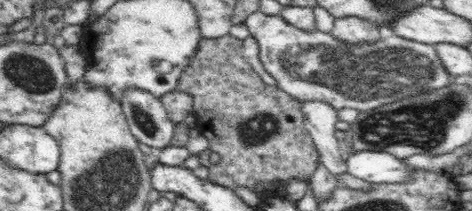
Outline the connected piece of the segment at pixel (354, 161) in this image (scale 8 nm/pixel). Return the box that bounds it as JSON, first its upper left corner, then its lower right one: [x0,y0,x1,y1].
[346,151,415,184]

